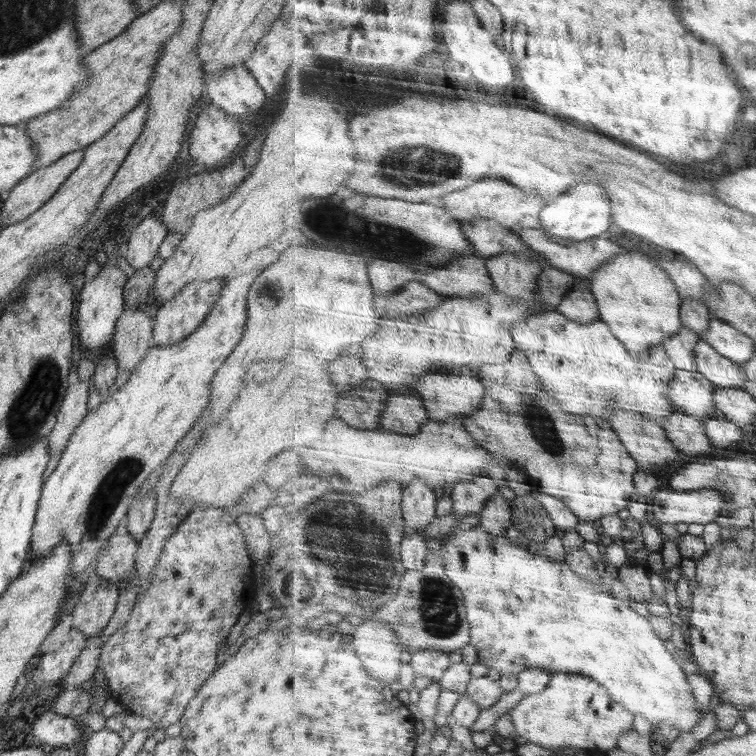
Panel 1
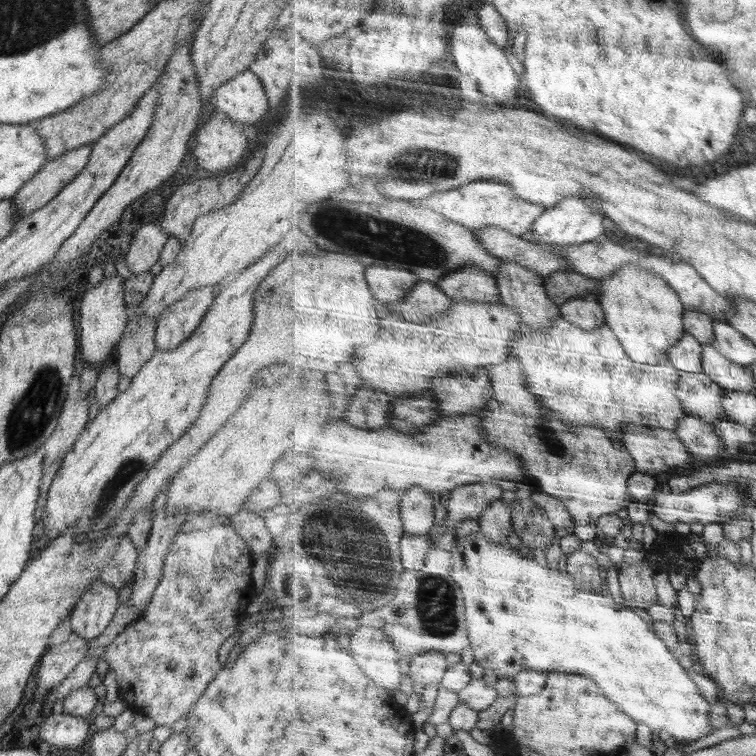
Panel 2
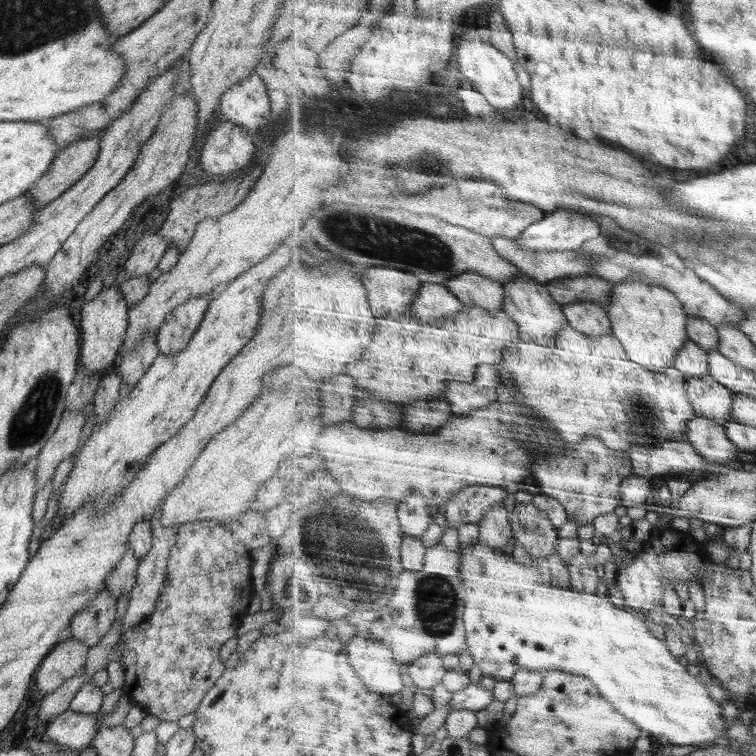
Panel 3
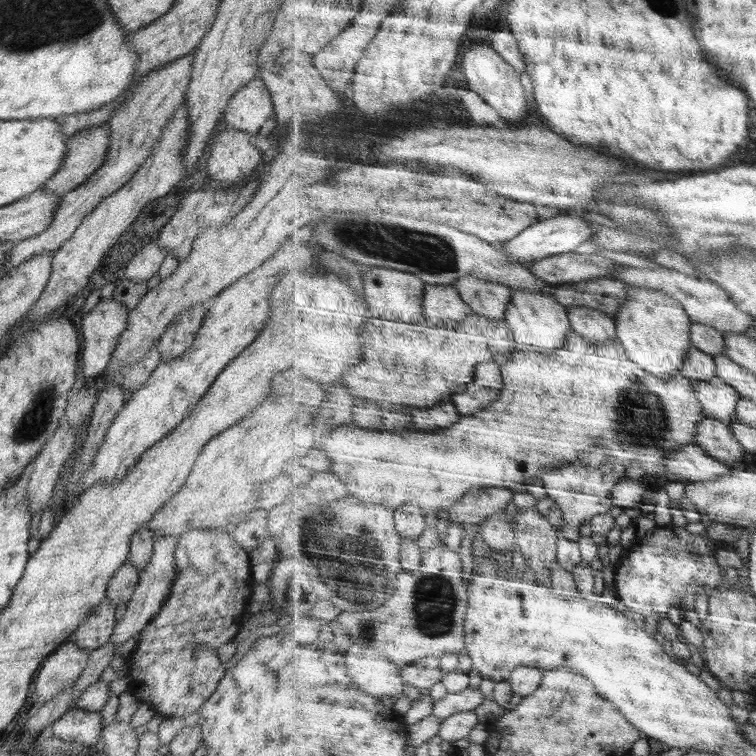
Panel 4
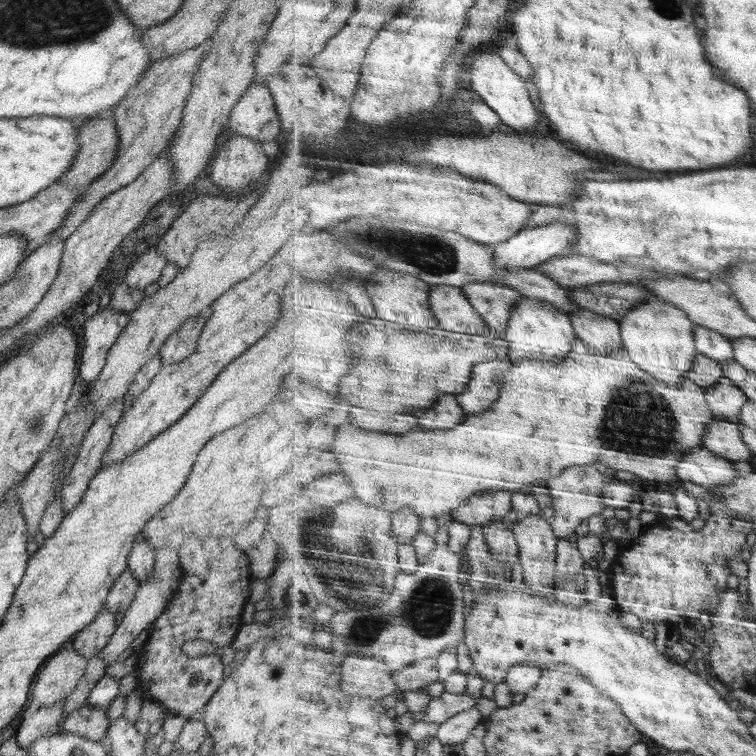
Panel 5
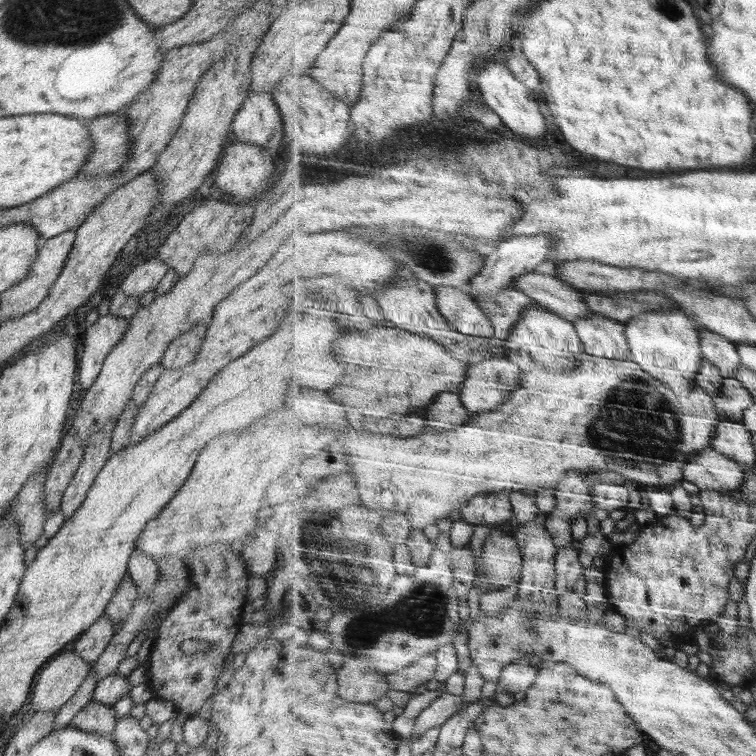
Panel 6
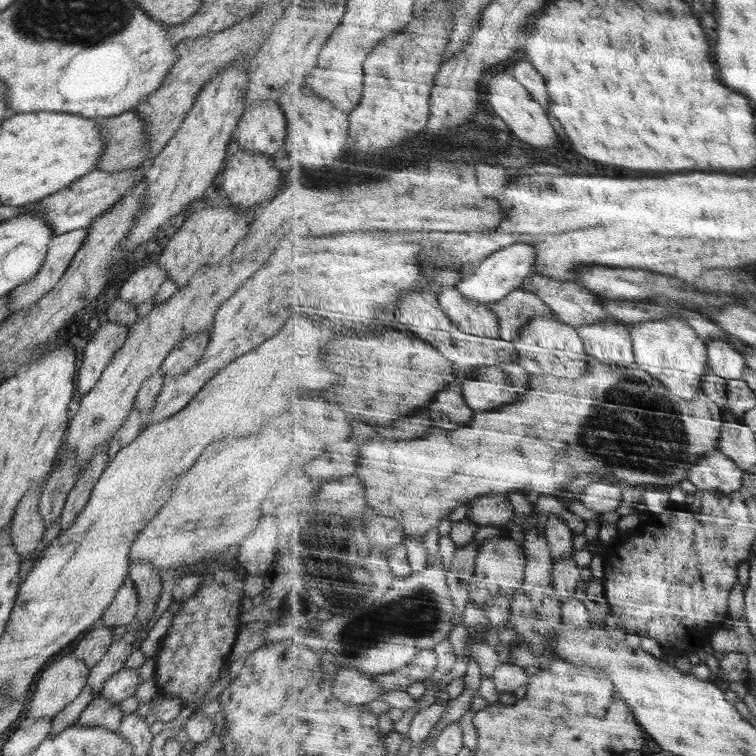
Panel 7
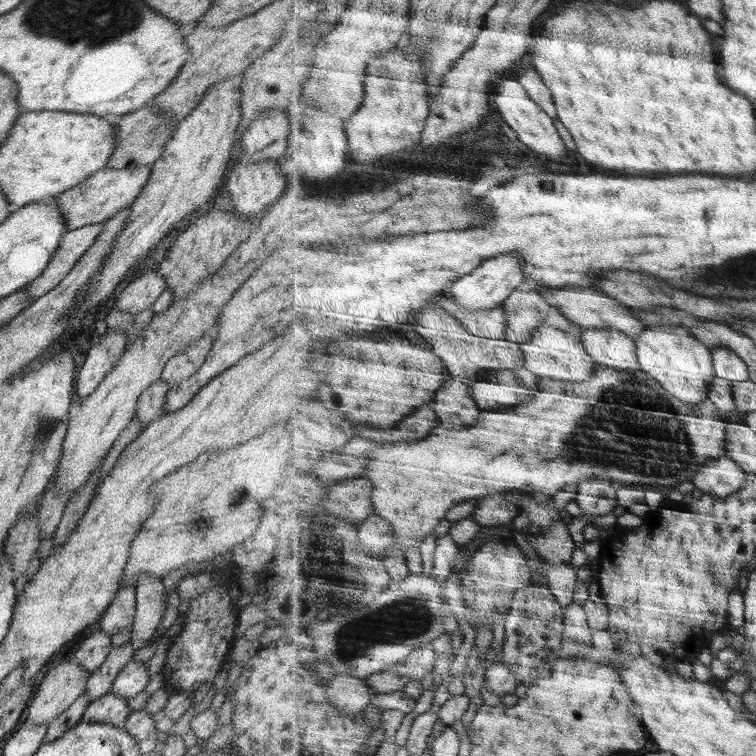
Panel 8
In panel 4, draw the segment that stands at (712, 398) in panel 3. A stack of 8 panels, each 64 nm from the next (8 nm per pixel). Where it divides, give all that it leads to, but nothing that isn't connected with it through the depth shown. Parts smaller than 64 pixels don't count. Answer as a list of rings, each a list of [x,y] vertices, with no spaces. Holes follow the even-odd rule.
[[[720,377],[708,382],[696,381],[695,387],[707,418],[720,420],[728,425],[739,421],[738,408],[745,397],[738,389]]]

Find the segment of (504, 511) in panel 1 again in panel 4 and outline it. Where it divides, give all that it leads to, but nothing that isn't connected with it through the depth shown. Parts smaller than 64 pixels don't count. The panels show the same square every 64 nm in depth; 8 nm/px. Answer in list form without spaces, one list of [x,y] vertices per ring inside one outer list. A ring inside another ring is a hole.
[[[506,513],[491,516],[486,523],[479,525],[478,530],[494,554],[513,553],[518,550],[515,527]]]

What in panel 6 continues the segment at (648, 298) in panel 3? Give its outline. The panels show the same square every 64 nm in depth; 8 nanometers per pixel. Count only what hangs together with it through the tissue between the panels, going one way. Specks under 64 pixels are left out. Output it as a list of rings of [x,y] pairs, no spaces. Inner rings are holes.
[[[658,310],[638,316],[626,323],[628,343],[631,344],[632,358],[640,366],[664,381],[680,396],[689,396],[698,384],[696,376],[703,367],[703,336],[699,324],[682,310]]]

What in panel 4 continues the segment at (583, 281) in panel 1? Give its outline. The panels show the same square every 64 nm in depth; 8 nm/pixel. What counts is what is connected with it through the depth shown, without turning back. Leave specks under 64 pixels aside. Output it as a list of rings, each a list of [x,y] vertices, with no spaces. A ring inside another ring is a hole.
[[[570,307],[568,312],[573,330],[594,344],[606,344],[608,340],[619,340],[619,324],[615,317],[592,307]]]

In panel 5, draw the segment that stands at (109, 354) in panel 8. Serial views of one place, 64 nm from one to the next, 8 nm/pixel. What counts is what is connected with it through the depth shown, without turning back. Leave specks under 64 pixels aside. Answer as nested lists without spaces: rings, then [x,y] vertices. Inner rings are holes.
[[[111,306],[98,310],[84,323],[84,349],[80,356],[78,374],[86,384],[93,383],[106,364],[106,355],[128,324],[124,312],[116,312]]]

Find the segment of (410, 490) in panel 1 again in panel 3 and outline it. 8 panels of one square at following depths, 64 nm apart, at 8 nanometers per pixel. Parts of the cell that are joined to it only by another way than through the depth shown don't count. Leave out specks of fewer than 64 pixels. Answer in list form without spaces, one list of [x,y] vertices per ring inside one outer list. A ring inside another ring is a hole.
[[[410,496],[399,503],[400,522],[410,537],[423,537],[434,522],[430,504],[422,496]]]

